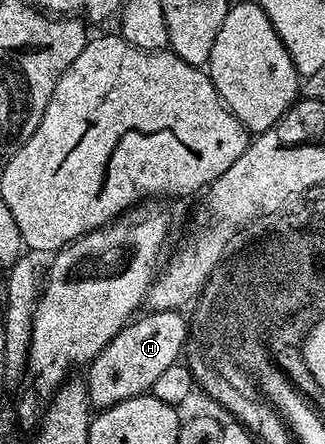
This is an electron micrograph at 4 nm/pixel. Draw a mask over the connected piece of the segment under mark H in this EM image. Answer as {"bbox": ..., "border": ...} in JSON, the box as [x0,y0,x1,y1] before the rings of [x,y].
{"bbox":[86,311,188,409],"border":[[[148,311],[146,315],[140,315],[134,322],[122,328],[113,338],[113,342],[109,342],[109,346],[105,346],[105,350],[101,350],[101,354],[97,354],[97,358],[93,358],[86,369],[87,396],[96,409],[111,408],[134,396],[150,393],[157,377],[168,366],[180,363],[187,342],[188,317],[183,317],[182,311]]]}

